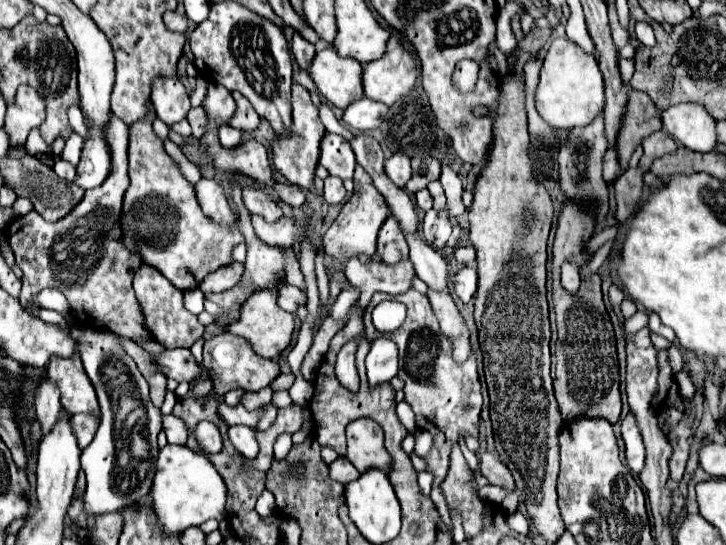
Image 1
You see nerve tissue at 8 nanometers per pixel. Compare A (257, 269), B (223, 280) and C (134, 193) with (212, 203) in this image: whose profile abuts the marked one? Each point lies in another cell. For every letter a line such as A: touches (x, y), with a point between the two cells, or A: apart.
A: touches (233, 208)
B: apart
C: touches (208, 216)

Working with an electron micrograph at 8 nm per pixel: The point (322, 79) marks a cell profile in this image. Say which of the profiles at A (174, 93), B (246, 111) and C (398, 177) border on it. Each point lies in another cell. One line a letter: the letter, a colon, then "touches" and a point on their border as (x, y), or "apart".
A: apart
B: apart
C: apart

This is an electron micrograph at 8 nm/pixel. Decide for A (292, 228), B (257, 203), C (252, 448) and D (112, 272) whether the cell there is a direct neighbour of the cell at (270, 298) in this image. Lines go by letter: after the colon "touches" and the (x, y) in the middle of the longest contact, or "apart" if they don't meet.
A: apart
B: apart
C: apart
D: apart

